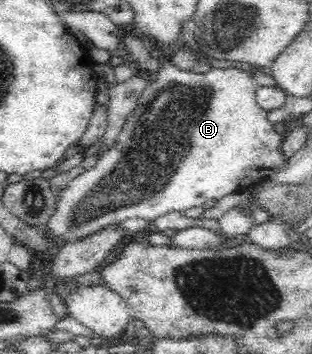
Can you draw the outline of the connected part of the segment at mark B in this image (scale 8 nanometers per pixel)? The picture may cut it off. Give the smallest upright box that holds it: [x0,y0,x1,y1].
[36,61,289,252]

